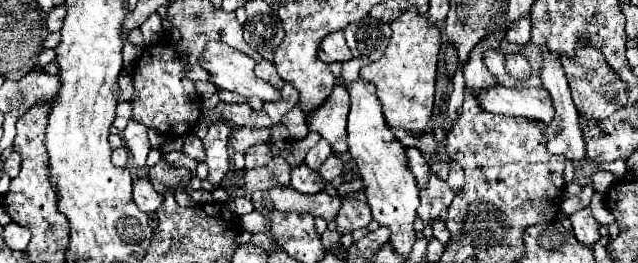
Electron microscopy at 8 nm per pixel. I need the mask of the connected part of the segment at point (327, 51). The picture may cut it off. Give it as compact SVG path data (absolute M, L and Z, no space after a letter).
M336 31L336 33L330 33L322 39L320 43L320 49L318 49L318 57L320 61L324 63L344 63L352 57L348 45L346 45L346 39L344 39L344 33L342 31Z

